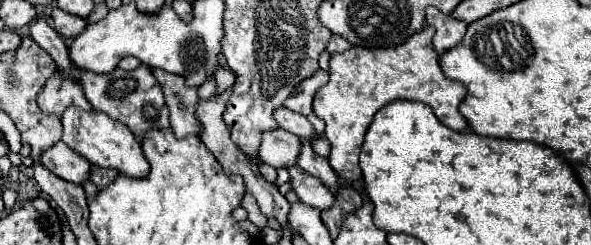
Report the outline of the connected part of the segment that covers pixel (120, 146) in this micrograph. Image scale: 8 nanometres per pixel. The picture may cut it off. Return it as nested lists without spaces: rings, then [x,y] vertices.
[[[72,105],[66,109],[66,113],[62,113],[62,125],[64,125],[62,141],[70,149],[86,157],[92,165],[114,167],[128,177],[146,177],[146,173],[150,171],[150,165],[142,153],[140,141],[130,133],[130,129],[126,129],[126,125],[106,117],[106,113],[94,113],[94,109],[84,111]]]

